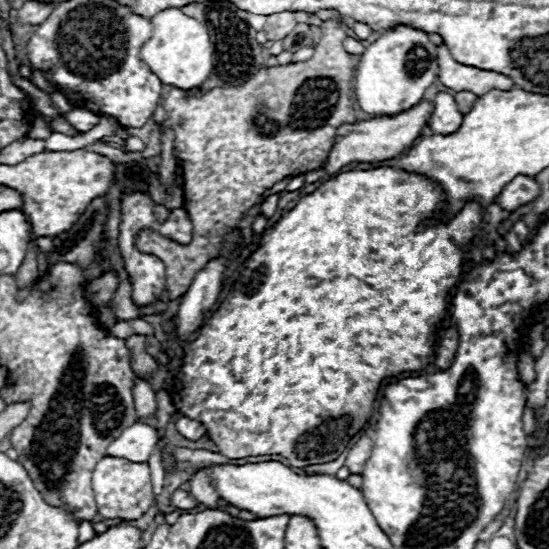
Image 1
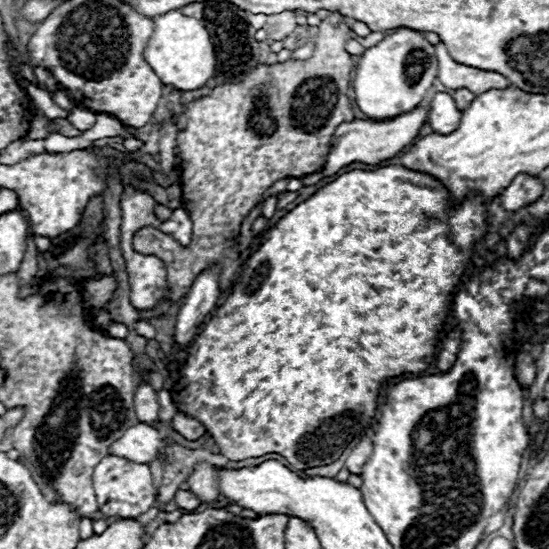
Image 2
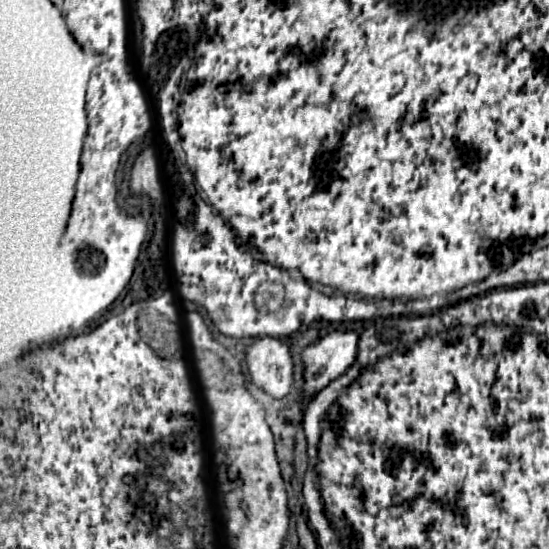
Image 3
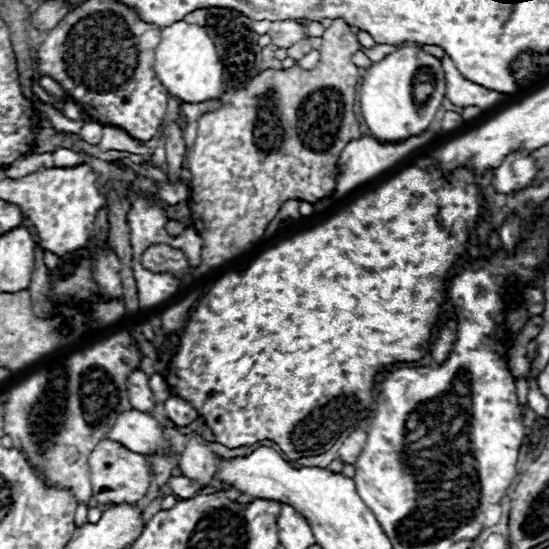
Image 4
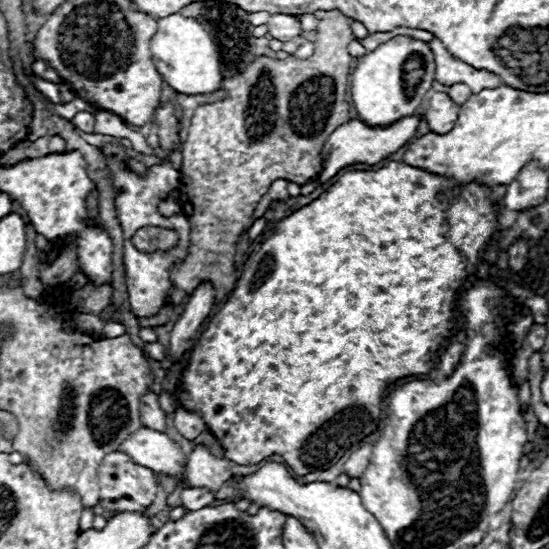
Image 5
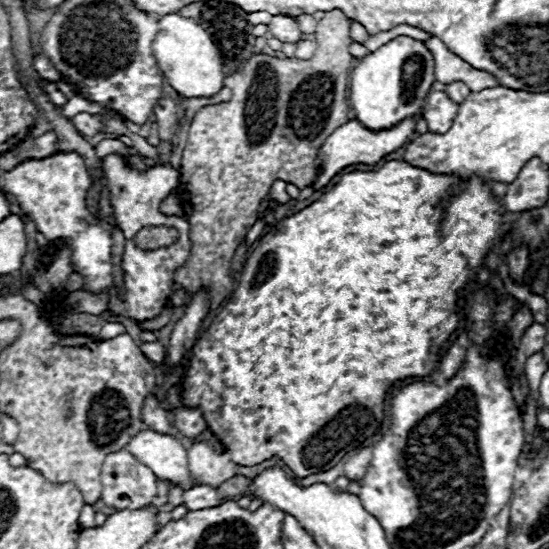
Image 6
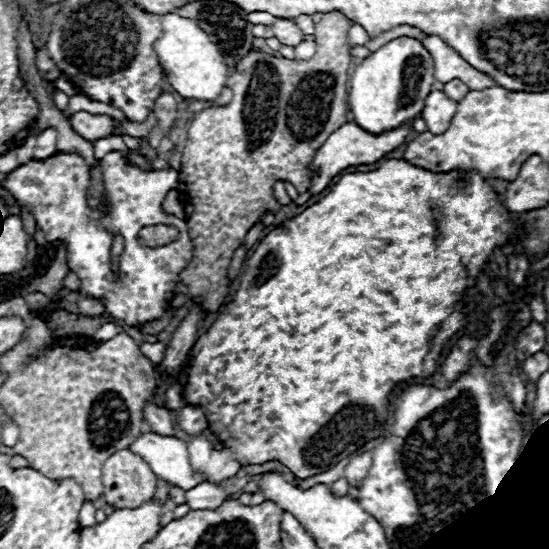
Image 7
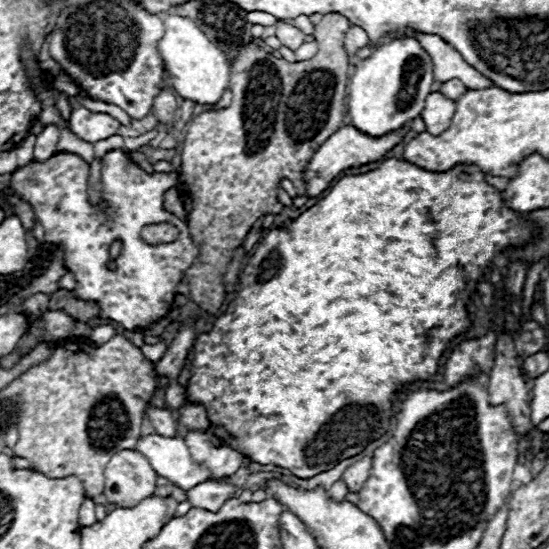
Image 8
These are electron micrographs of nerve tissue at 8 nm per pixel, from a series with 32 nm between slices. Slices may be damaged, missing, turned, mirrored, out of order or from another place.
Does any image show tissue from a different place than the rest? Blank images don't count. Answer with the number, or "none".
3

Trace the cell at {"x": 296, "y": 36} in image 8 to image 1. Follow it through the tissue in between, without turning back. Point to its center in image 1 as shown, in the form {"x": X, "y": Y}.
{"x": 279, "y": 25}

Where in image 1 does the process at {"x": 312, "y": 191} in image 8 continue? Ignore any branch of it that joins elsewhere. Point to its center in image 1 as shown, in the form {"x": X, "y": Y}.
{"x": 382, "y": 138}

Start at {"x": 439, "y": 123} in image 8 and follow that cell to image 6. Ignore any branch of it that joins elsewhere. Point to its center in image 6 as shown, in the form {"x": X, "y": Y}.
{"x": 440, "y": 113}

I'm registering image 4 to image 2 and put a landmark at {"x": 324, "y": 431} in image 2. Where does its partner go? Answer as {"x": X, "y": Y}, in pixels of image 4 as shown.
{"x": 317, "y": 417}

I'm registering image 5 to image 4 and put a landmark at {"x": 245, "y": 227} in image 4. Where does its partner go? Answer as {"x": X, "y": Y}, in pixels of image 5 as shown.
{"x": 234, "y": 207}

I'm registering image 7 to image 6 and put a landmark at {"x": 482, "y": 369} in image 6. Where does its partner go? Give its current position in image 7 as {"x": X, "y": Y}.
{"x": 482, "y": 369}

